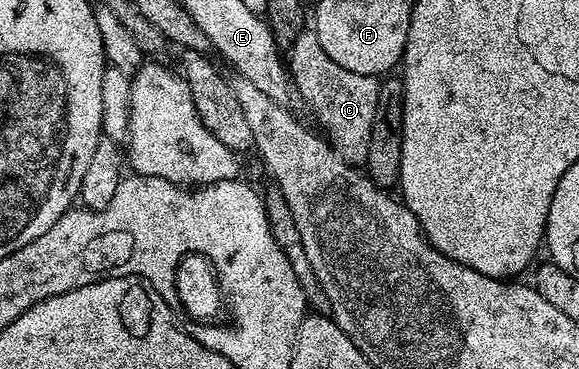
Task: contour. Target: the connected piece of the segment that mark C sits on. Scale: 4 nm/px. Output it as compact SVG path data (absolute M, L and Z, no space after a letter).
M312 29L301 31L288 49L288 70L297 94L322 122L321 130L328 136L338 156L351 165L365 164L368 141L372 141L372 121L376 118L379 80L375 76L352 73L336 65Z

